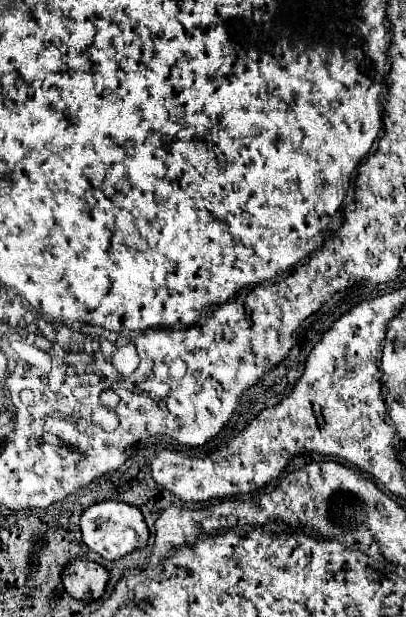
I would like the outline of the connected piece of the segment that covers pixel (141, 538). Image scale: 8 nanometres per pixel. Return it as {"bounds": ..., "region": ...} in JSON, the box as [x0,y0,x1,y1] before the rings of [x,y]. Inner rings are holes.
{"bounds":[81,500,149,560],"region":[[[105,500],[89,506],[81,514],[81,532],[83,532],[83,542],[93,552],[101,554],[105,560],[119,560],[131,550],[143,548],[149,540],[149,530],[143,520],[143,514],[135,506],[115,500]]]}

